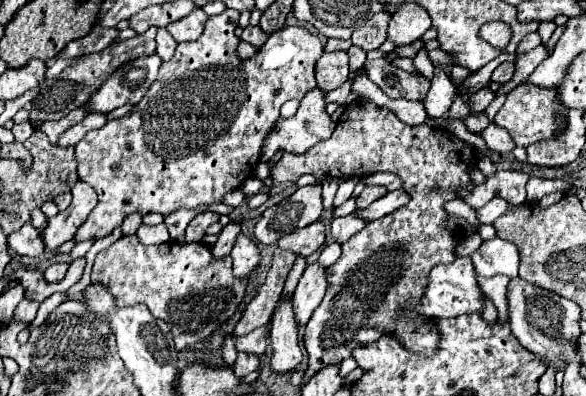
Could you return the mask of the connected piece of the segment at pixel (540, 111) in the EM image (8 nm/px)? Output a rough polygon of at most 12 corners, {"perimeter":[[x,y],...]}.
{"perimeter":[[520,83],[494,118],[516,145],[556,131],[556,91]]}

